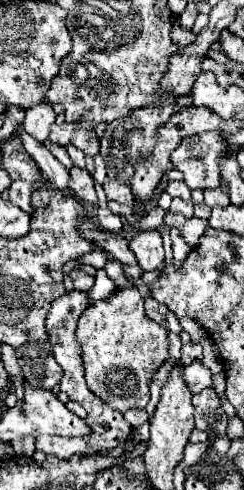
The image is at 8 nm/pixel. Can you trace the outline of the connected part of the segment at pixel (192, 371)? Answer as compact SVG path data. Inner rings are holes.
M199 361L183 367L183 379L187 387L191 387L191 393L199 393L205 387L211 387L211 371L203 367Z

